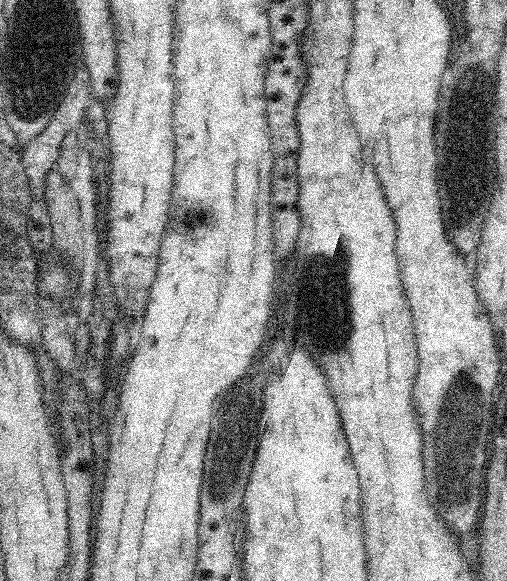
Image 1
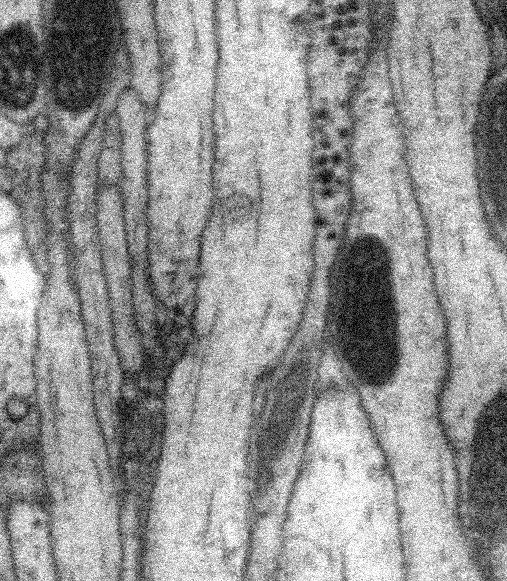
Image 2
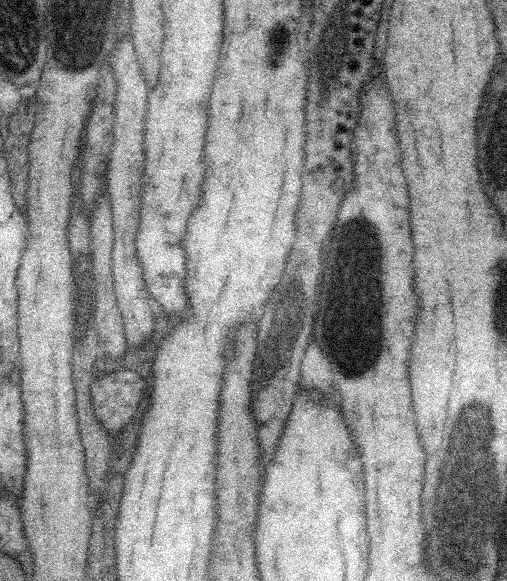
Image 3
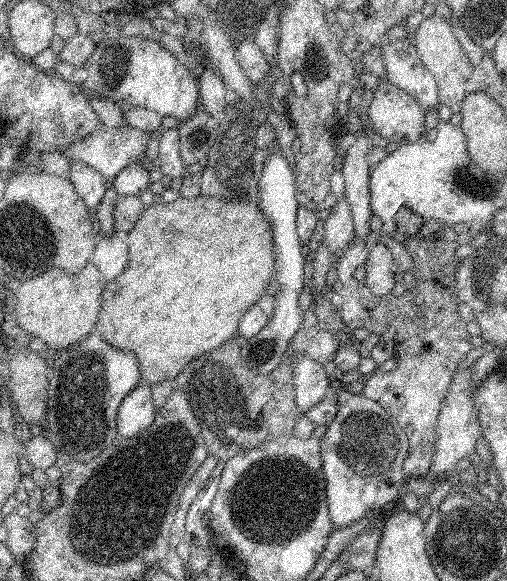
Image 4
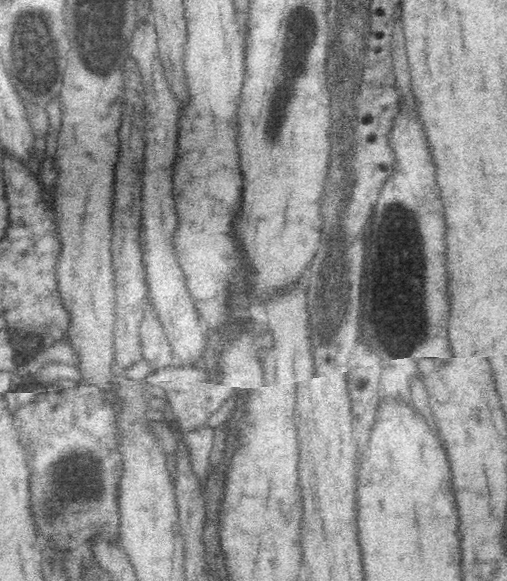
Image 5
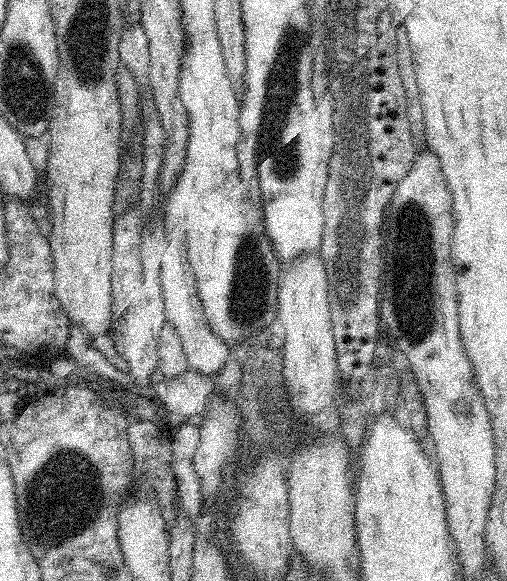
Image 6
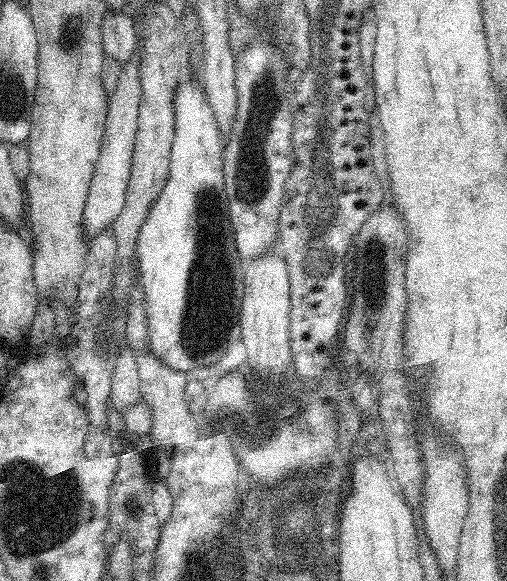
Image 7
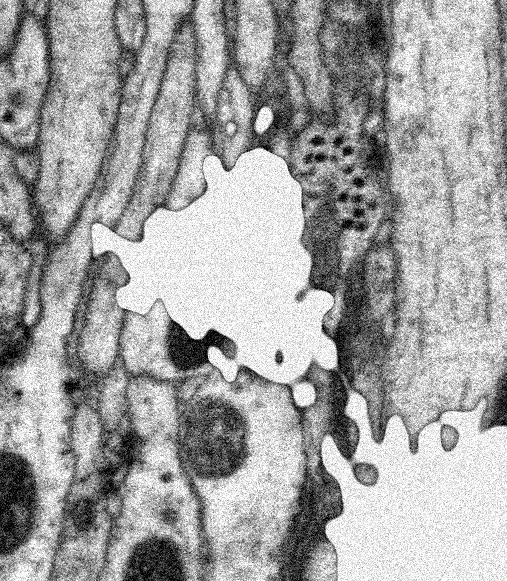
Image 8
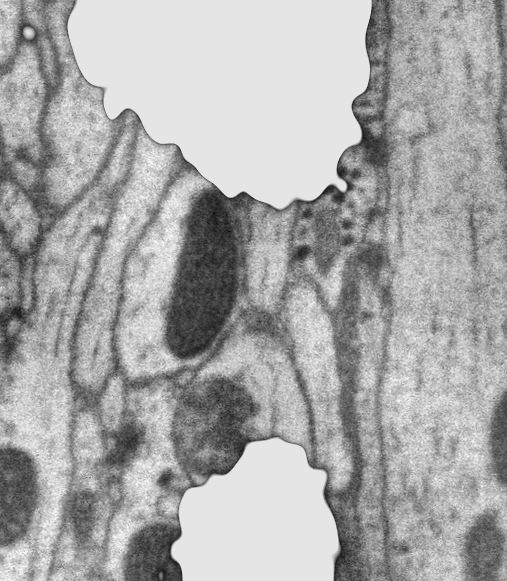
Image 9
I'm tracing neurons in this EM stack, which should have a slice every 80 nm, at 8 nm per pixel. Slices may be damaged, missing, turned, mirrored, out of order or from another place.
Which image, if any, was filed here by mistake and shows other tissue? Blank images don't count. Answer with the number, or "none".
4

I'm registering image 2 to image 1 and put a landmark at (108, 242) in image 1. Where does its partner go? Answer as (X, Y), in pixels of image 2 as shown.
(152, 231)

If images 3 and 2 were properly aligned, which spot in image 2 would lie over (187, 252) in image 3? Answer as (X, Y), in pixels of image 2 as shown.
(201, 284)

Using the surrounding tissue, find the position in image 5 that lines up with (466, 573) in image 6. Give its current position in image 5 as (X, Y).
(472, 580)

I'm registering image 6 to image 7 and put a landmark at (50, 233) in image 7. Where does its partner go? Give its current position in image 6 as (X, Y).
(73, 234)

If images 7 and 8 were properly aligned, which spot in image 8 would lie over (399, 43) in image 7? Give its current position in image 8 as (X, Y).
(412, 64)

